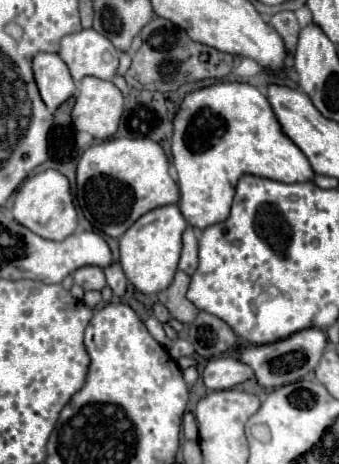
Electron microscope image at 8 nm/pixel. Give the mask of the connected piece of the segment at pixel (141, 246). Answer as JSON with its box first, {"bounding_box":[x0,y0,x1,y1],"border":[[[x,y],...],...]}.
{"bounding_box":[119,205,187,293],"border":[[[177,205],[157,207],[143,217],[139,217],[127,233],[119,239],[119,261],[125,271],[127,281],[139,293],[159,293],[163,291],[177,271],[179,255],[181,255],[181,235],[187,227],[187,221]]]}

